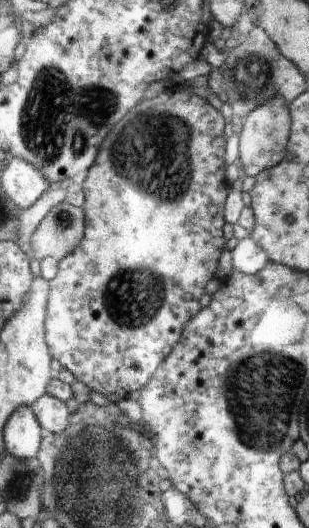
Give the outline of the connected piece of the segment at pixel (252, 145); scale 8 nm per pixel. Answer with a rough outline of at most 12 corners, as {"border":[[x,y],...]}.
{"border":[[272,98],[239,133],[238,164],[256,177],[278,166],[292,129],[289,105]]}

